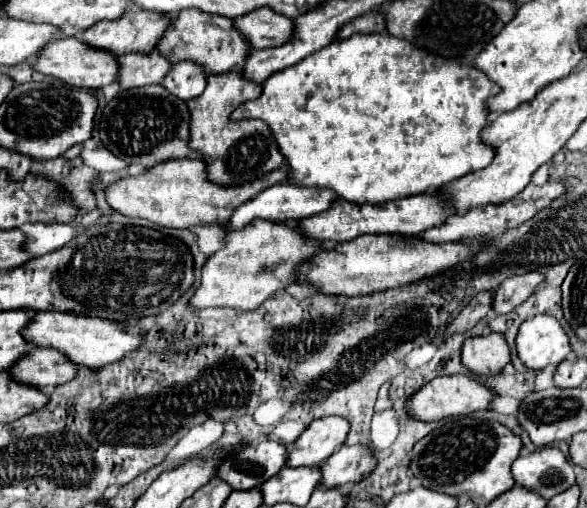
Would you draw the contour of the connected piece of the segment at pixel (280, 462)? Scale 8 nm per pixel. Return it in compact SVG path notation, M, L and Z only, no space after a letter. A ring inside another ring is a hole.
M271 440L245 446L221 462L217 476L229 482L235 490L259 488L285 466L285 454L287 448Z

